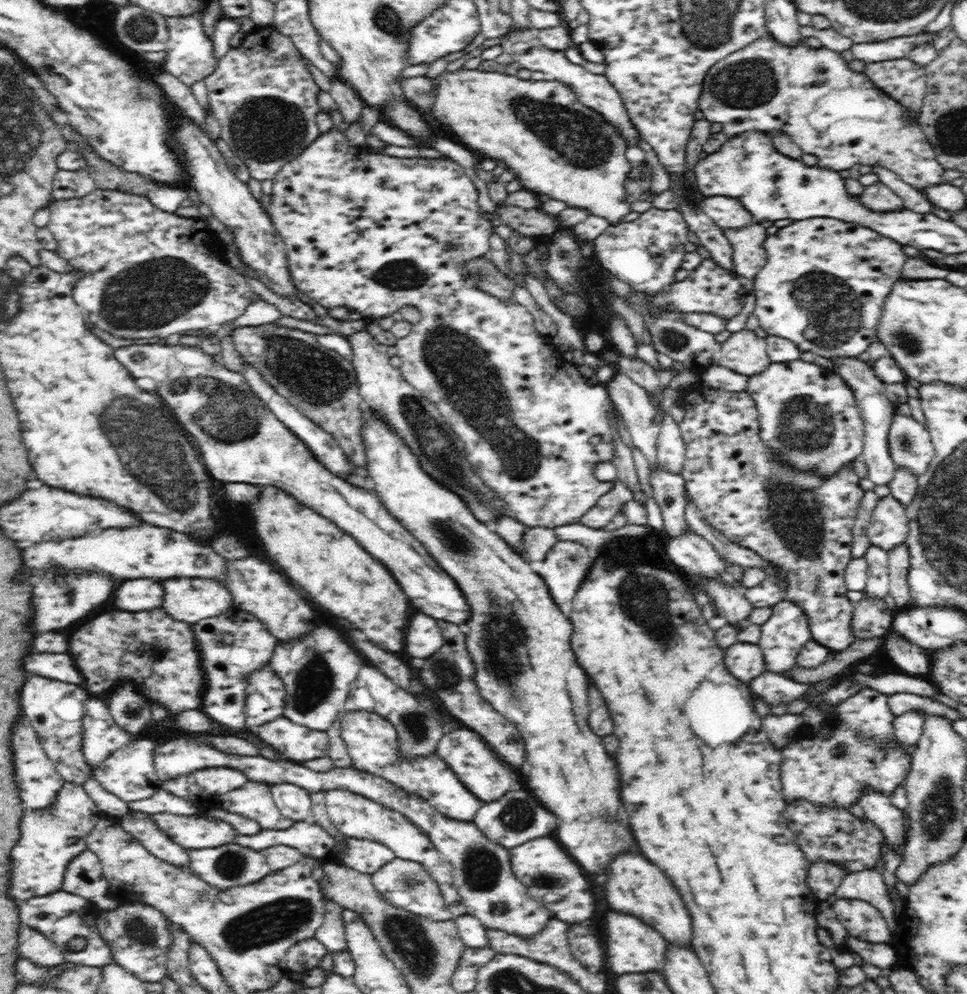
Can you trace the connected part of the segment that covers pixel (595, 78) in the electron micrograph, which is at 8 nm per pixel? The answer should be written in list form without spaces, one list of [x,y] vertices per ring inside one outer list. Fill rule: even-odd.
[[[536,30],[509,31],[499,44],[503,47],[504,51],[513,57],[513,60],[521,68],[527,68],[530,72],[534,72],[535,70],[544,72],[547,75],[546,78],[549,80],[557,80],[569,86],[582,105],[598,112],[610,125],[618,129],[618,133],[626,139],[628,146],[637,146],[637,140],[642,139],[639,131],[635,129],[633,122],[630,120],[626,107],[624,107],[622,96],[619,95],[614,85],[610,84],[606,75],[590,73],[581,65],[570,62],[564,52],[552,51],[546,48],[540,42],[540,39],[537,38]]]

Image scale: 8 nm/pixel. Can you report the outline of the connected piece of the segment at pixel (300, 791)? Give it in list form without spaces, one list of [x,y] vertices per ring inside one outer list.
[[[292,783],[268,785],[276,806],[286,818],[295,821],[312,820],[312,801],[308,791]]]

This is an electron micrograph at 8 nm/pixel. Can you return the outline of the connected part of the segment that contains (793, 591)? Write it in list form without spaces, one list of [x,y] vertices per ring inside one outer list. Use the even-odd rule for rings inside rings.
[[[699,383],[681,392],[678,404],[685,410],[679,430],[686,446],[682,477],[688,496],[706,521],[728,540],[758,553],[776,568],[788,587],[785,600],[794,601],[806,613],[813,639],[832,651],[847,649],[855,641],[851,620],[854,602],[848,599],[844,581],[845,568],[852,560],[852,529],[864,490],[860,487],[853,463],[832,477],[818,477],[816,471],[802,473],[780,463],[760,438],[758,411],[752,397],[744,390],[711,390]]]

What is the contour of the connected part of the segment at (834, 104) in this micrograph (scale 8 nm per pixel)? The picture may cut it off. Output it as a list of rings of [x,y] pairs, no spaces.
[[[765,36],[756,40],[753,44],[738,50],[732,54],[728,54],[726,58],[722,58],[720,62],[716,62],[706,74],[706,78],[703,82],[702,94],[699,99],[699,110],[704,114],[704,119],[708,122],[718,122],[722,124],[720,136],[725,139],[730,139],[732,136],[738,136],[742,132],[764,132],[769,134],[770,132],[785,132],[794,144],[797,144],[803,154],[813,154],[818,158],[817,166],[820,168],[828,168],[834,172],[842,172],[852,168],[854,164],[860,164],[862,166],[882,166],[894,174],[900,176],[900,180],[910,184],[918,190],[923,190],[926,187],[931,187],[937,184],[944,183],[942,175],[945,168],[942,168],[941,164],[938,164],[936,155],[930,141],[926,139],[924,131],[920,128],[917,121],[907,118],[907,109],[902,107],[896,100],[893,100],[884,91],[878,89],[874,83],[868,78],[868,75],[864,72],[855,72],[848,67],[848,61],[842,59],[839,52],[832,52],[827,48],[811,48],[807,46],[807,43],[800,42],[798,46],[783,46],[780,42],[777,42],[771,36]]]

